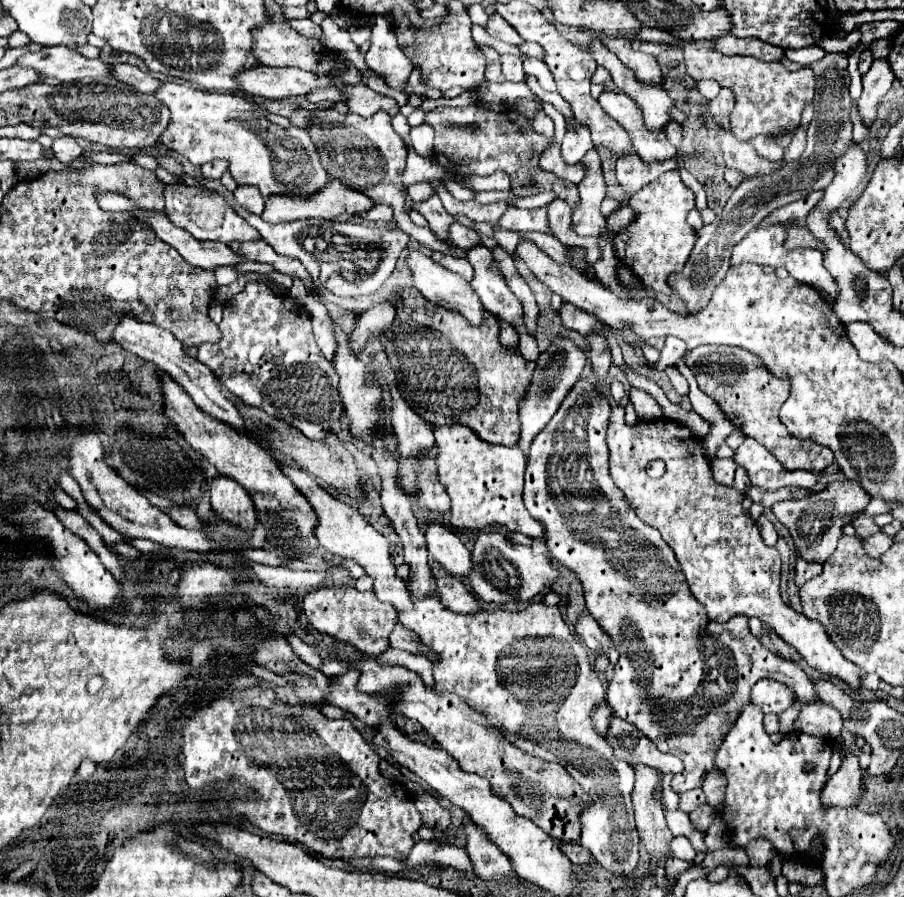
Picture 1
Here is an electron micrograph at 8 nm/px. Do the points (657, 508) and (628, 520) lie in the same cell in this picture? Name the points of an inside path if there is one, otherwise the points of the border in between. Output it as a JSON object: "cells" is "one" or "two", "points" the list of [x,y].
{"cells":"two","points":[[614,484],[624,492],[628,504],[632,506],[636,514],[648,526],[658,530],[662,538],[670,546]]}

